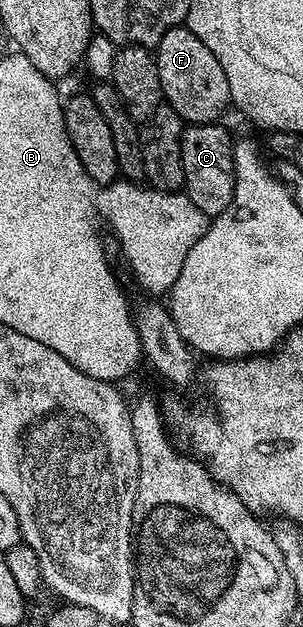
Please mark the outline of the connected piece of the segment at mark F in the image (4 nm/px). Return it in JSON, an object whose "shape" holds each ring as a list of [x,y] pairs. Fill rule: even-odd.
{"shape":[[[178,26],[167,30],[155,49],[159,82],[164,103],[177,111],[186,125],[215,124],[222,119],[225,111],[230,111],[227,74],[219,66],[219,58],[195,38],[188,26]]]}

